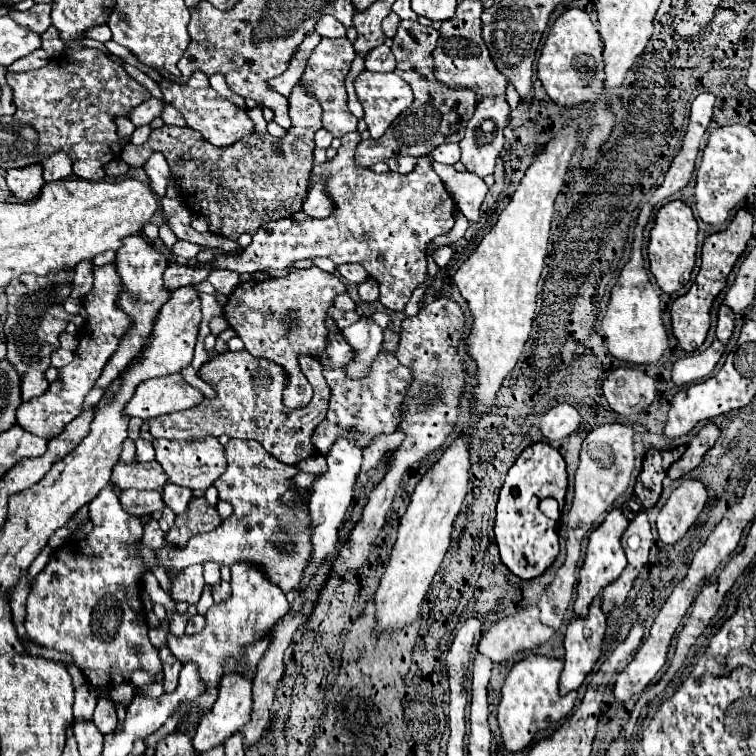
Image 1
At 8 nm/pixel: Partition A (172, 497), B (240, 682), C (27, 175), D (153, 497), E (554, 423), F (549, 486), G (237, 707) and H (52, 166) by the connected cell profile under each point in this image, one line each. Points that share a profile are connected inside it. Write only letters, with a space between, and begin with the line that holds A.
A
B G
C
D
E
F
H

